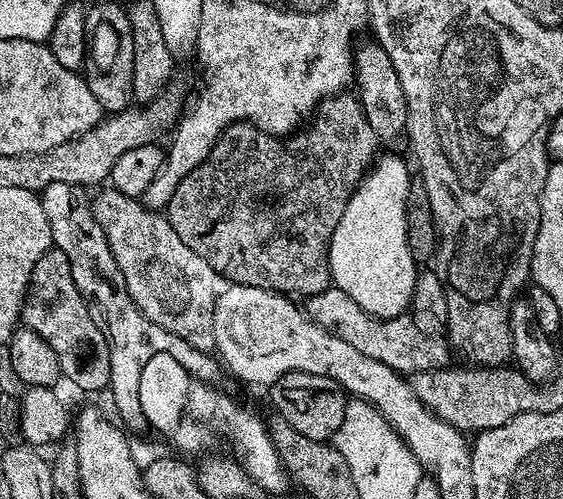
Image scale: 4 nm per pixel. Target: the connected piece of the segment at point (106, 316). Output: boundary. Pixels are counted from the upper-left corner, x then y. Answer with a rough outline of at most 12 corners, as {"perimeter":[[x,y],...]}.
{"perimeter":[[39,192],[55,250],[108,336],[112,403],[145,426],[144,363],[170,353],[195,379],[221,364],[154,325],[128,296],[89,192]]}

